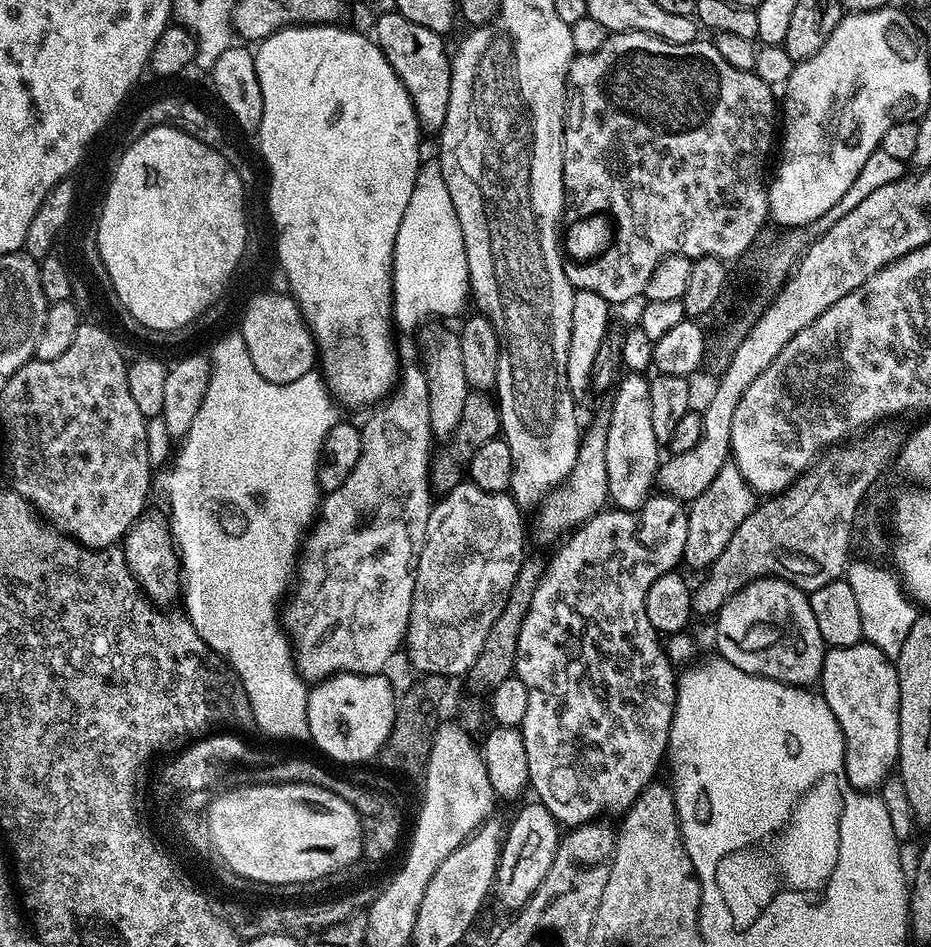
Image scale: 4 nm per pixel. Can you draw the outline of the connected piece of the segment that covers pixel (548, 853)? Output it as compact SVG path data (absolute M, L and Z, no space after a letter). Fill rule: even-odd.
M531 802L512 820L513 840L505 839L500 853L500 866L496 869L494 896L508 908L519 910L535 895L540 883L546 878L554 862L556 848L562 839L558 822L539 802ZM557 828L557 829L556 829Z

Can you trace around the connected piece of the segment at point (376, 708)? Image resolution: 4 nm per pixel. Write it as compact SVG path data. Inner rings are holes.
M336 673L315 683L308 694L308 734L326 755L340 764L360 764L363 760L379 757L380 750L388 743L392 723L395 721L398 698L387 675L373 673L362 676L356 673Z

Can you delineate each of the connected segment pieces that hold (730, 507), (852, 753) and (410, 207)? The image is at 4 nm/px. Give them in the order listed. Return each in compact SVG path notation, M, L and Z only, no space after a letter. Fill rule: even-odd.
M735 462L724 464L722 470L718 470L718 478L714 478L714 482L710 482L710 486L706 486L703 494L697 500L691 501L688 508L684 560L687 563L697 564L702 570L707 569L722 550L726 549L731 535L757 504L757 497L751 486L745 483L744 476L741 475Z
M867 642L845 648L828 648L824 653L818 688L844 735L846 782L857 790L876 790L887 778L888 771L897 767L900 758L900 691L895 663L878 646Z
M425 159L416 175L416 185L410 194L402 226L398 226L396 254L392 258L394 316L416 324L427 316L444 316L456 312L470 296L468 263L462 238L462 226L446 190L439 159Z

